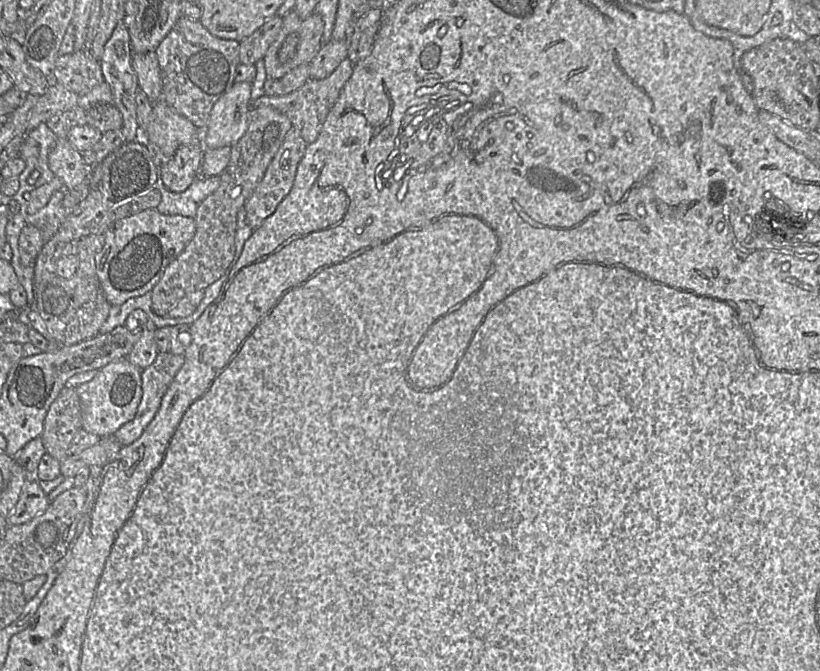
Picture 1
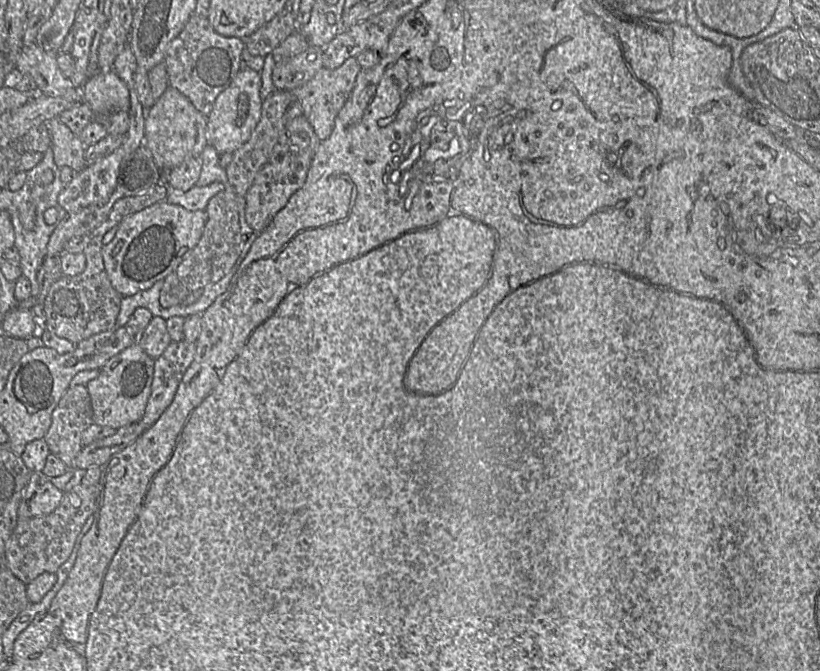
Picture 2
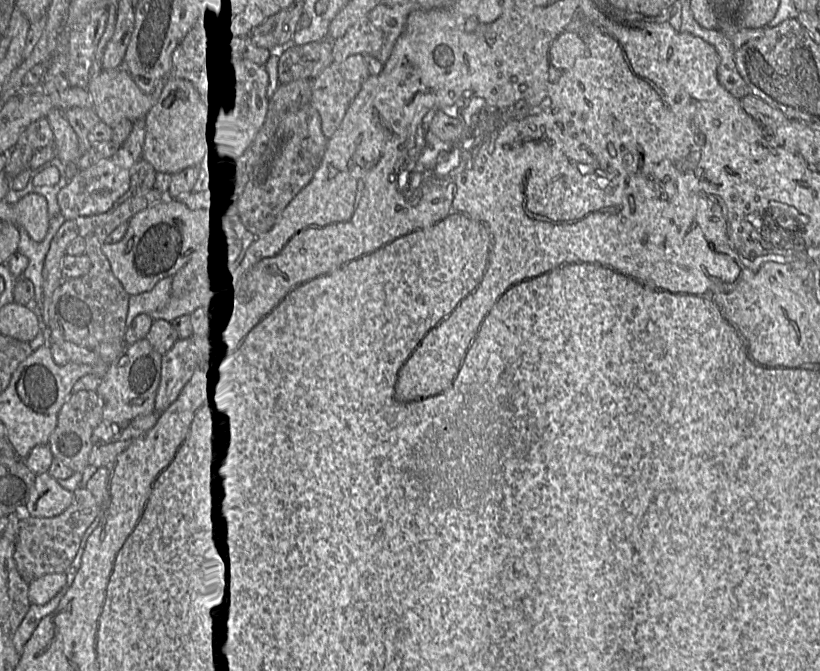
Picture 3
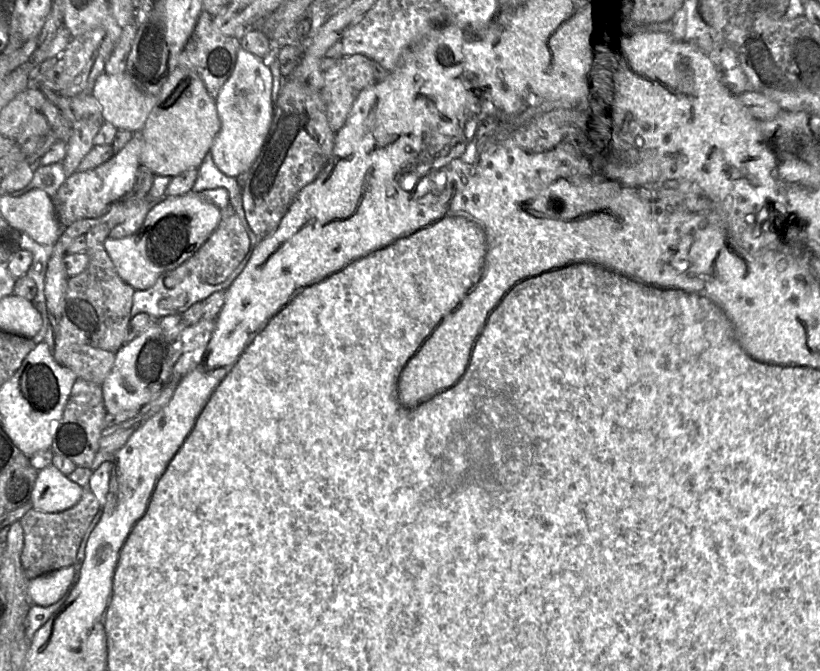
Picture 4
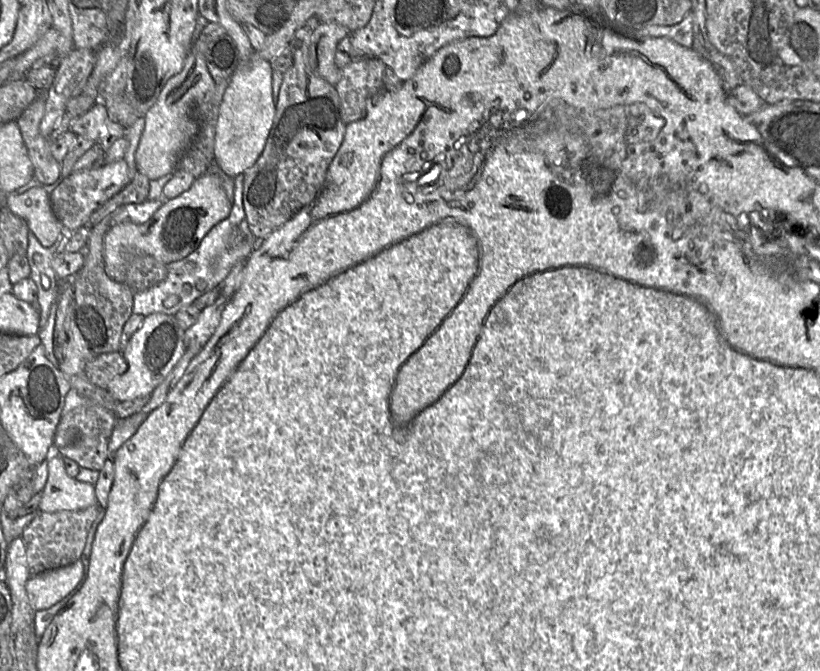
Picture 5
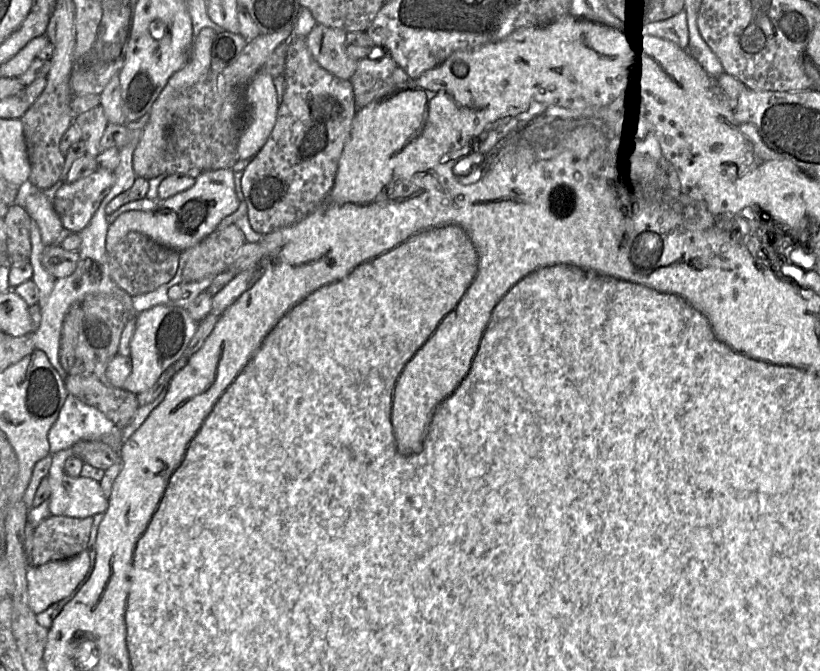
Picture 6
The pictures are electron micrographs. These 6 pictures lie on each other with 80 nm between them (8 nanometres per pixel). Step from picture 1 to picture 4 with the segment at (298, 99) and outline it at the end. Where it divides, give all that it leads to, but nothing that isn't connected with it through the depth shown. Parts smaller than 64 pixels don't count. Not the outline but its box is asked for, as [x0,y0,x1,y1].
[320,54,375,132]

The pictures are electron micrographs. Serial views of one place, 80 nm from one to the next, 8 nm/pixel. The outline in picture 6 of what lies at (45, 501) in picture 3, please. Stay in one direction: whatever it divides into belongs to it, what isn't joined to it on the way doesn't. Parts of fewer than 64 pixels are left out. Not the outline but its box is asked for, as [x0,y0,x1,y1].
[48,447,108,517]

